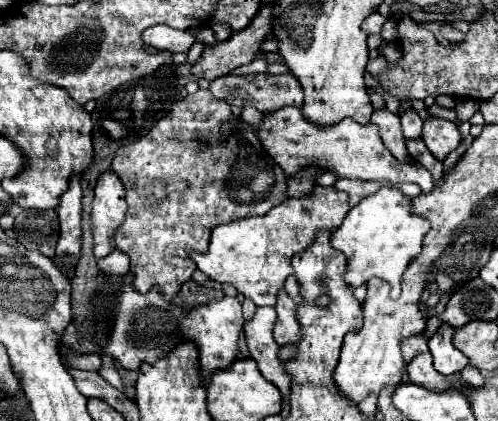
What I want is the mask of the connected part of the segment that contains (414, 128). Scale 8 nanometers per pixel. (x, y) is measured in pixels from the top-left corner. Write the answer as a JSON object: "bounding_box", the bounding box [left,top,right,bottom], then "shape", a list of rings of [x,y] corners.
{"bounding_box":[401,109,423,139],"shape":[[[409,109],[409,111],[405,111],[405,115],[401,115],[401,125],[403,125],[403,135],[407,139],[421,139],[423,121],[415,109]]]}

